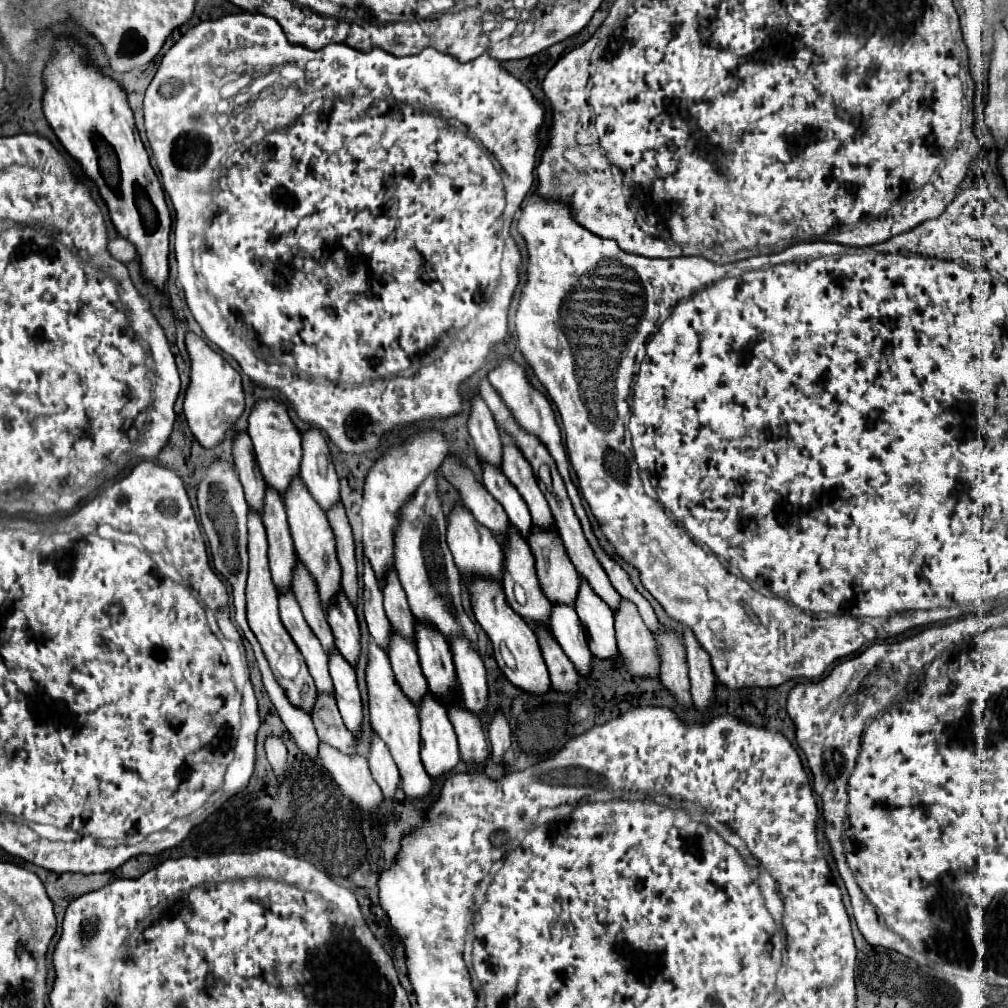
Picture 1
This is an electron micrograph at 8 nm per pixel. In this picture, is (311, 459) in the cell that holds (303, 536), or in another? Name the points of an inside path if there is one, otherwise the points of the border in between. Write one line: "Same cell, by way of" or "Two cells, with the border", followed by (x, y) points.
Two cells, with the border (299, 476), (310, 490), (312, 497), (318, 501), (320, 507), (327, 510)

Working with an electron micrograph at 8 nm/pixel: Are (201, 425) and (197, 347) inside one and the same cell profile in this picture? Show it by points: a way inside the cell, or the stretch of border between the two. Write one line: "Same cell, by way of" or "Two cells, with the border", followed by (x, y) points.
Same cell, by way of (206, 386)

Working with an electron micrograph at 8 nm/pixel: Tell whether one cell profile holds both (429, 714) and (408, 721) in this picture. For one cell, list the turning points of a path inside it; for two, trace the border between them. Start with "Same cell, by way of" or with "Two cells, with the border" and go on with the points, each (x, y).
Two cells, with the border (417, 706), (421, 723), (421, 760), (426, 773), (431, 778)

